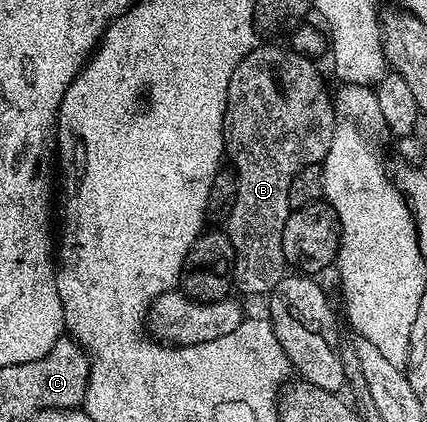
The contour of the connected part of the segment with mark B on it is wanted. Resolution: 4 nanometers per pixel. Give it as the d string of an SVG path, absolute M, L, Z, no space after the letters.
M258 44L235 67L227 87L227 107L223 115L225 157L237 174L237 194L229 206L227 232L235 247L237 265L233 269L236 292L268 295L287 276L287 262L283 251L283 227L287 223L291 206L289 192L291 179L308 165L320 165L339 122L335 101L325 90L325 81L314 62L292 47Z

